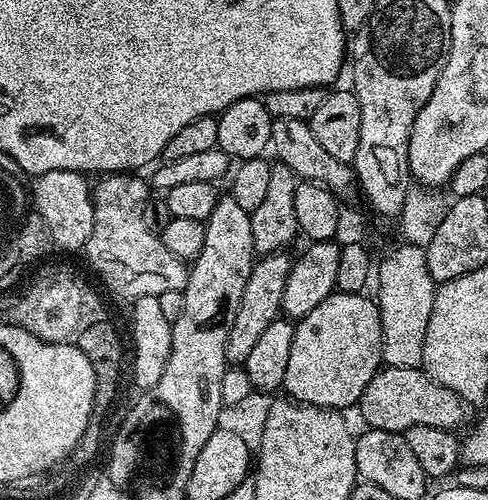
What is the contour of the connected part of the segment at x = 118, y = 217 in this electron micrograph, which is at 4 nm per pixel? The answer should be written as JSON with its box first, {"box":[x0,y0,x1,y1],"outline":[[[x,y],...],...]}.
{"box":[84,174,188,302],"outline":[[[106,174],[92,188],[94,201],[94,225],[91,237],[84,247],[84,255],[90,259],[90,264],[102,275],[102,280],[118,296],[127,296],[130,302],[139,300],[142,296],[159,296],[168,294],[168,290],[181,292],[186,287],[188,268],[183,261],[176,258],[164,246],[159,233],[148,230],[144,226],[144,206],[148,199],[146,184],[138,174]]]}

